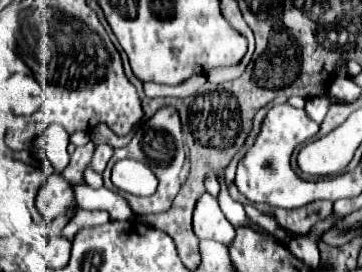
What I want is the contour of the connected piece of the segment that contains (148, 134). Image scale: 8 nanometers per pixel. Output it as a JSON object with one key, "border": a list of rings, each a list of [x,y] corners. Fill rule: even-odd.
{"border":[[[167,106],[167,108],[159,108],[149,120],[141,122],[141,126],[137,128],[133,140],[123,146],[123,148],[115,148],[113,150],[113,156],[111,160],[107,162],[107,168],[103,172],[103,180],[105,180],[105,188],[117,192],[117,194],[123,194],[123,198],[129,202],[131,210],[135,212],[137,216],[144,216],[148,214],[156,214],[169,210],[171,208],[171,202],[173,198],[177,196],[179,192],[179,172],[183,168],[183,160],[185,160],[185,152],[183,152],[183,136],[181,136],[181,120],[179,120],[179,114],[175,108]],[[139,156],[139,162],[147,164],[158,180],[157,192],[149,198],[137,198],[137,196],[131,196],[131,194],[125,194],[121,190],[115,190],[113,182],[109,180],[111,176],[111,166],[117,162],[117,160],[123,160],[123,158],[137,158]]]}

